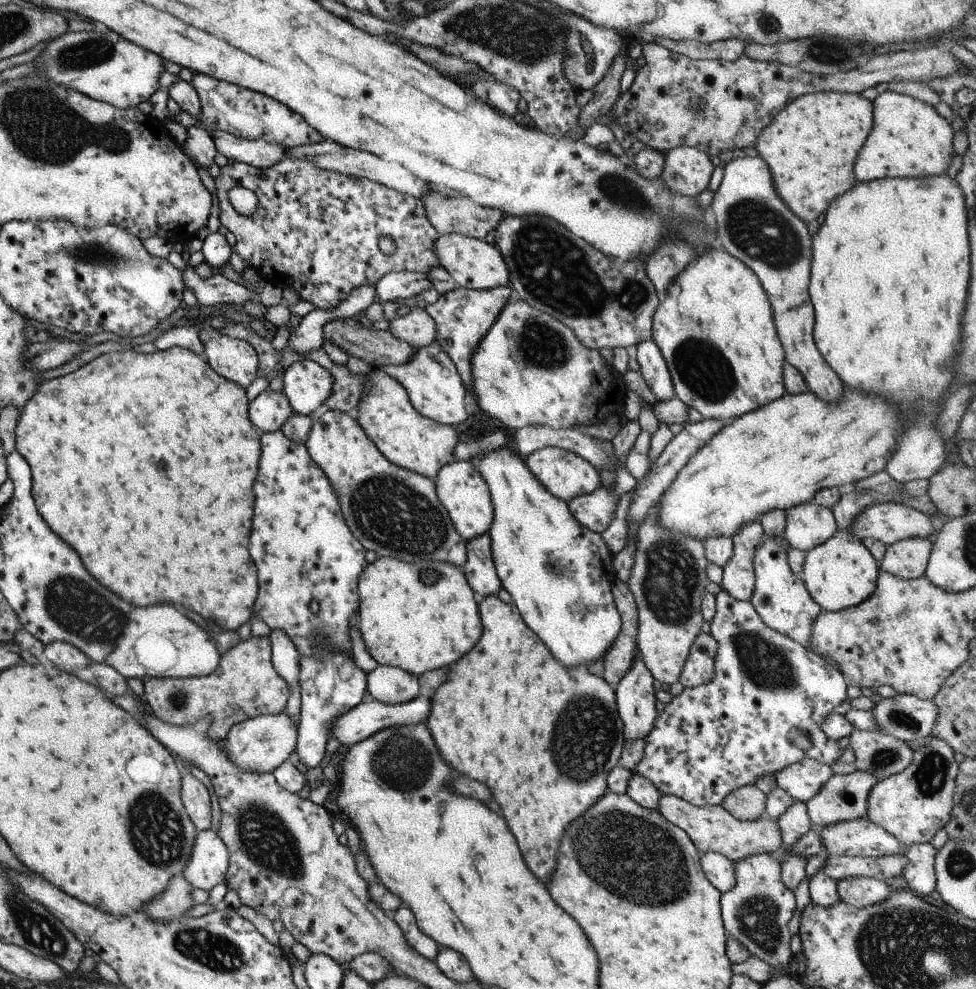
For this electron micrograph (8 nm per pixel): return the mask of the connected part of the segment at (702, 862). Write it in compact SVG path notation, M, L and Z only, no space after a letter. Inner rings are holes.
M705 851L703 857L699 858L699 866L709 884L720 894L733 888L735 884L734 863L726 856Z

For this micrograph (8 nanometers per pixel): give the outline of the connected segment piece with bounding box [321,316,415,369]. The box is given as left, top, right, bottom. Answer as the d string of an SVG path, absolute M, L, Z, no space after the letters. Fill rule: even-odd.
M353 316L331 319L325 322L321 330L323 330L324 341L334 344L337 348L349 354L349 356L359 358L359 360L362 360L365 364L369 364L372 369L379 366L389 366L389 364L403 364L407 362L410 356L414 355L415 352L414 347L393 338L387 329L384 331L376 331L372 328L367 328L360 325Z

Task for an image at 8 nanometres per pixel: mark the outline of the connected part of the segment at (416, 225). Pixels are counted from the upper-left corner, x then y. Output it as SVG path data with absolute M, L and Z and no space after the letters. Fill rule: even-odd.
M283 158L277 161L275 164L268 166L267 168L258 169L249 166L245 163L238 163L234 161L232 164L226 164L221 168L221 175L214 180L216 185L216 197L217 206L219 208L219 222L223 231L229 231L235 237L235 243L232 250L235 251L241 260L248 263L248 266L253 268L263 281L271 282L273 286L279 286L279 288L293 288L300 296L300 300L306 300L314 304L315 308L329 309L335 308L337 303L341 302L354 288L357 286L374 284L382 278L384 274L390 272L409 271L410 273L423 273L428 274L431 267L438 266L438 260L435 256L432 246L434 240L438 237L437 231L429 224L424 211L421 200L413 198L407 194L401 194L395 189L387 188L387 186L370 181L365 178L350 177L347 175L340 175L333 171L323 170L317 168L311 161L302 161L297 159ZM233 187L243 187L251 192L255 193L257 197L257 208L256 211L248 217L237 214L231 208L227 198L227 191ZM381 236L387 236L393 242L394 252L391 255L385 255L379 249L377 242Z

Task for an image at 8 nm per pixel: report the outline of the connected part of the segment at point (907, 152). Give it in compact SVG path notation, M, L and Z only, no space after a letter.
M881 92L872 100L872 127L854 160L857 182L893 177L924 177L945 173L955 155L951 147L954 130L930 104L912 96Z

